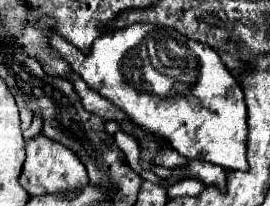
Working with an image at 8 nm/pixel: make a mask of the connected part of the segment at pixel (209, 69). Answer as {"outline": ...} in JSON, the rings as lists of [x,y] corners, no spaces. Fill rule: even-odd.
{"outline":[[[135,22],[125,28],[103,32],[91,46],[89,52],[81,52],[71,42],[61,38],[59,34],[49,36],[49,46],[61,54],[61,58],[71,66],[75,74],[79,74],[89,88],[99,92],[103,98],[113,102],[135,126],[145,128],[151,134],[157,134],[185,158],[197,158],[203,162],[217,164],[227,170],[247,170],[245,158],[245,142],[247,142],[247,108],[243,100],[243,90],[237,78],[225,68],[219,54],[197,42],[179,30],[163,28],[157,24]],[[189,98],[197,98],[203,106],[191,108]]]}

